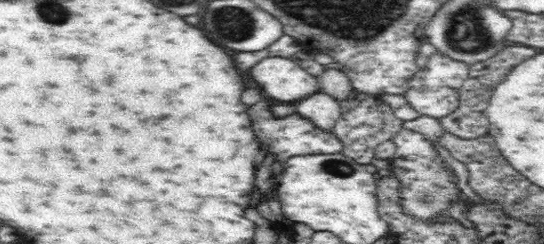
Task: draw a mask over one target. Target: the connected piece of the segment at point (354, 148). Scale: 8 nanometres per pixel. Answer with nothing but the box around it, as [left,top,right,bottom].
[333,96,403,167]

